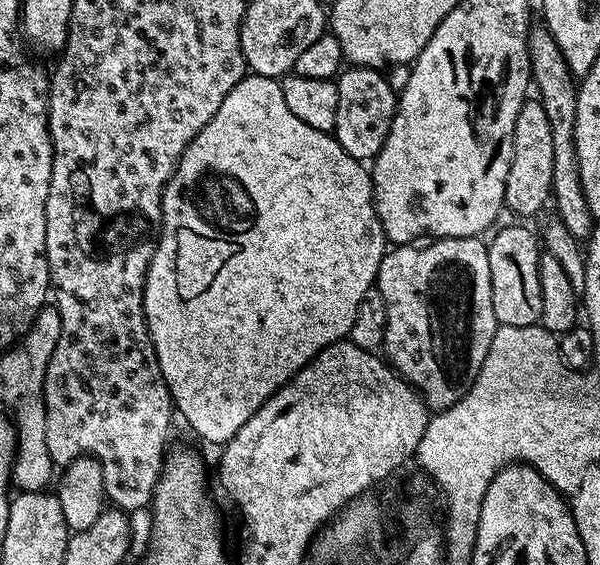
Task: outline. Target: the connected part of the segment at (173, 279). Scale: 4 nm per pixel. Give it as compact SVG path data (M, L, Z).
M247 75L228 91L220 111L208 119L208 123L188 143L184 155L178 160L170 182L162 191L162 231L152 263L146 272L142 292L146 326L164 375L175 410L190 424L198 437L221 447L252 419L252 415L272 396L281 385L286 385L317 353L332 343L349 338L350 328L358 321L362 300L366 292L375 288L378 268L388 252L386 232L378 218L374 205L372 173L363 162L352 159L344 147L331 134L308 127L304 119L296 119L284 103L282 86L275 78Z

